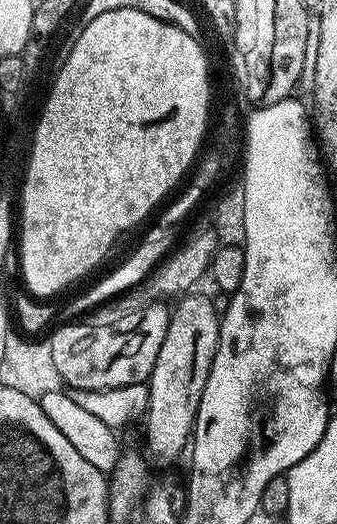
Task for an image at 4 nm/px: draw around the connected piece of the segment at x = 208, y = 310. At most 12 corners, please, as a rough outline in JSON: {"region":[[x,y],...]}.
{"region":[[209,295],[174,305],[147,393],[147,452],[186,453],[219,345]]}

